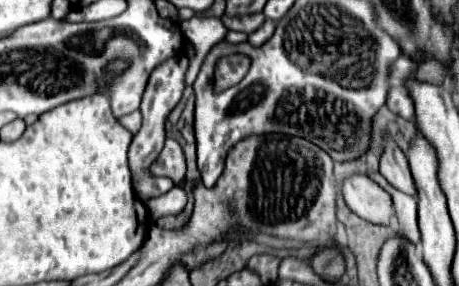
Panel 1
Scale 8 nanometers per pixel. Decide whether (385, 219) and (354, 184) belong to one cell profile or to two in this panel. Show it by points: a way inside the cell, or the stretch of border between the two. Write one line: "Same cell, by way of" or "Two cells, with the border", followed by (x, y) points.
Same cell, by way of (365, 203)

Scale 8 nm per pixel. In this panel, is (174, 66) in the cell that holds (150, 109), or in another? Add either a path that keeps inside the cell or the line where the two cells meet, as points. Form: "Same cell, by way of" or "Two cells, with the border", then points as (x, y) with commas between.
Same cell, by way of (173, 84)

